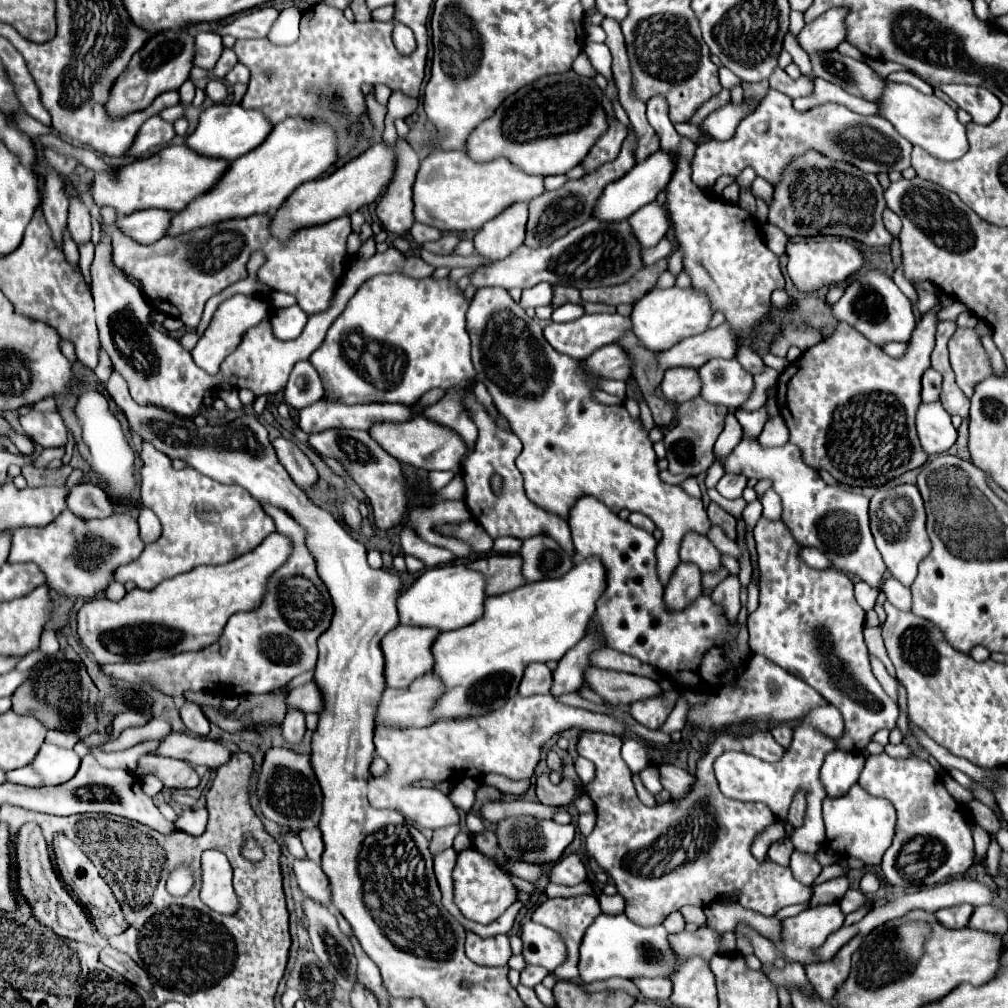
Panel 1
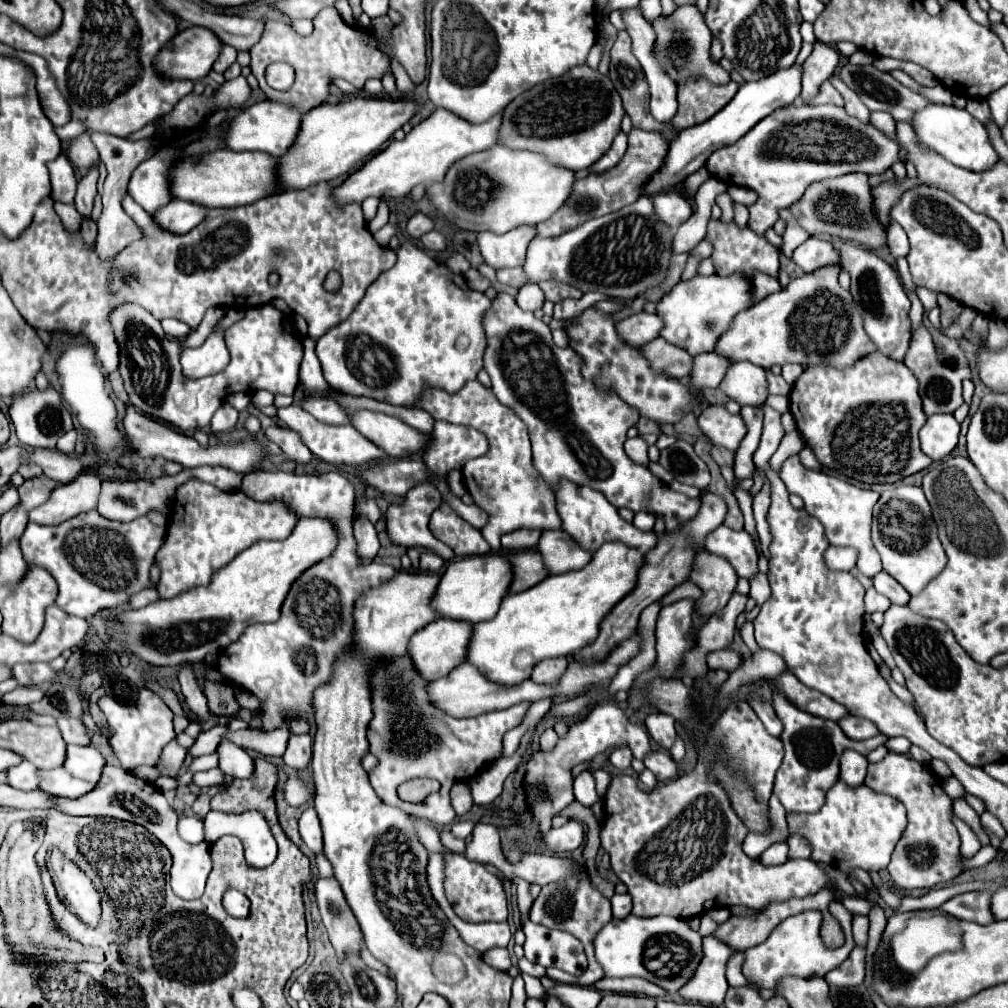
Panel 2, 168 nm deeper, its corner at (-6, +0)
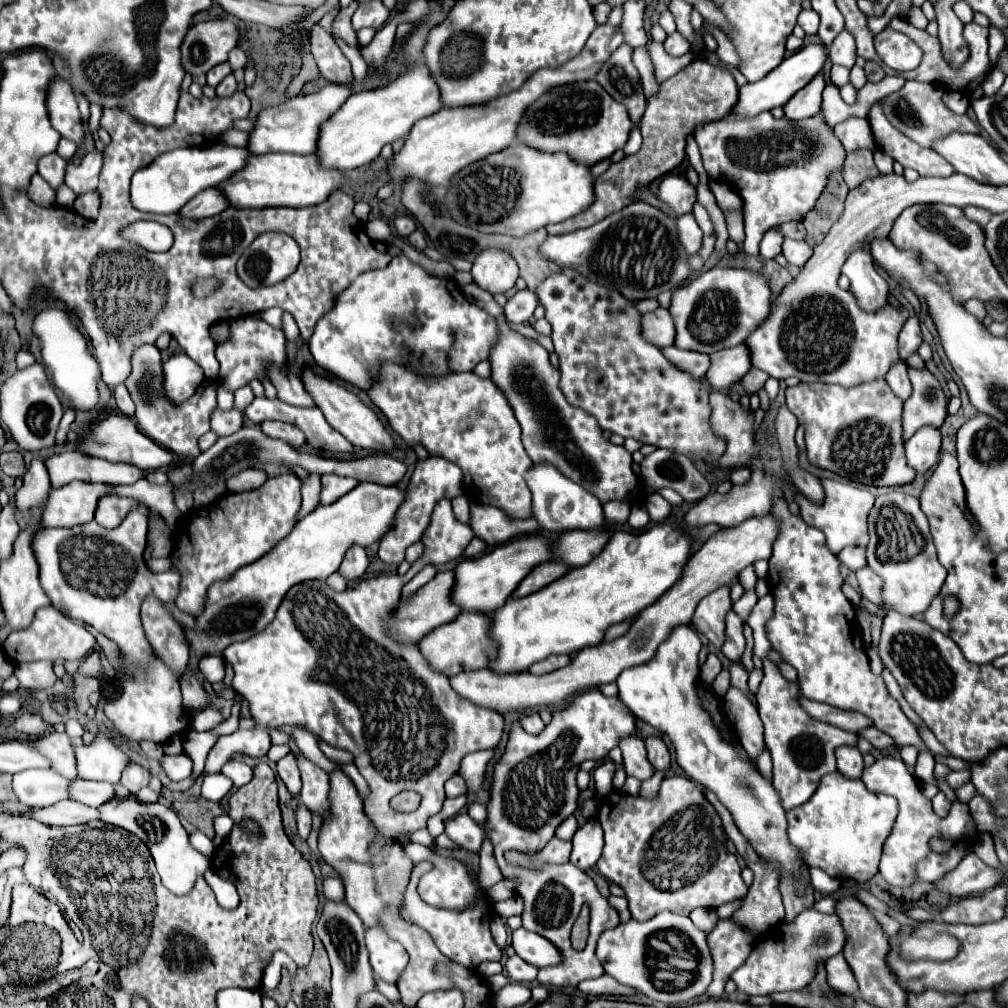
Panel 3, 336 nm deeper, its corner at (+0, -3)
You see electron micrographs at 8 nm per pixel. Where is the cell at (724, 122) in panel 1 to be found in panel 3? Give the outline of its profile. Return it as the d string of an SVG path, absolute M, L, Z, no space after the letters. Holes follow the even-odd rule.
M807 44L803 46L799 52L795 52L793 56L785 58L775 70L771 70L763 80L759 82L753 82L753 84L745 84L739 92L739 102L735 106L733 112L737 114L743 114L743 116L757 116L759 112L765 112L765 110L771 110L771 108L777 108L777 106L785 106L787 100L799 92L803 86L807 86L825 66L825 60L827 60L827 52L825 52L825 46L823 44Z

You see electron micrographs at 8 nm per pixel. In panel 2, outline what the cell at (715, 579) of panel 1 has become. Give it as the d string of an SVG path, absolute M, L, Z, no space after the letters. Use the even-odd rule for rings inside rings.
M688 579L661 598L661 607L674 603L679 599L692 598L696 600L701 597L701 595L701 589L698 586L694 585L690 579Z

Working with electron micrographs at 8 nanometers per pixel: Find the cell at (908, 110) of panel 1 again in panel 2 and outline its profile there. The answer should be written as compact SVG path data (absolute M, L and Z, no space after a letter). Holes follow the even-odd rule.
M929 103L925 109L919 109L917 115L913 115L913 129L929 149L937 151L957 167L963 167L969 171L985 171L999 161L999 155L995 153L995 149L987 139L987 131L983 123L971 117L965 109L957 109L953 105Z

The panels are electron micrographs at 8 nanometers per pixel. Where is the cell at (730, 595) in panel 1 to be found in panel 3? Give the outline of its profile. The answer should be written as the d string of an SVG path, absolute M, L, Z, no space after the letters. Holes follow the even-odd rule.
M735 612L727 614L725 634L727 634L727 638L723 644L723 654L731 662L739 662L745 652L745 636L743 636L743 620Z

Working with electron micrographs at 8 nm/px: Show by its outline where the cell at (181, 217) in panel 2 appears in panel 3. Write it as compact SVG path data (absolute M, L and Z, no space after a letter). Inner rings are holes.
M209 188L209 190L203 190L201 194L197 194L189 204L185 204L179 214L197 220L197 218L205 218L205 216L215 216L227 208L231 208L229 198L219 188Z

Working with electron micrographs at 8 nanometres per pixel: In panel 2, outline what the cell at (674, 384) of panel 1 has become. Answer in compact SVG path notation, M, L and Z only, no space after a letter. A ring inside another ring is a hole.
M701 353L693 357L693 373L689 373L689 387L693 391L715 389L731 363L717 353Z

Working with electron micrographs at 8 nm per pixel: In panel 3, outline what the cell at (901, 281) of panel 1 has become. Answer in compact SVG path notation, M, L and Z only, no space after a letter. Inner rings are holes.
M909 368L913 394L903 404L903 442L923 426L941 426L947 416L947 398L929 370Z

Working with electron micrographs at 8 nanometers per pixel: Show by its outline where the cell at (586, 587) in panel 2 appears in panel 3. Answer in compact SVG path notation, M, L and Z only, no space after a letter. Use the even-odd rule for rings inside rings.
M653 524L641 532L617 530L605 550L595 556L589 564L573 568L563 578L551 582L549 586L533 592L525 598L509 598L505 606L493 612L493 630L491 636L499 644L499 656L489 666L493 672L509 674L527 670L533 662L539 662L551 654L573 654L585 646L595 646L603 640L605 630L623 620L635 618L643 608L655 604L683 574L685 564L691 556L691 540L685 532L671 524Z

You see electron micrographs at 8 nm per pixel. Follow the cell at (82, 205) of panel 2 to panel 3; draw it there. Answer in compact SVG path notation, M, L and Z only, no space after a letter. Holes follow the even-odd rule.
M91 150L83 156L81 164L69 164L65 172L65 184L75 192L75 194L85 194L93 192L99 182L103 166L103 152L101 150Z

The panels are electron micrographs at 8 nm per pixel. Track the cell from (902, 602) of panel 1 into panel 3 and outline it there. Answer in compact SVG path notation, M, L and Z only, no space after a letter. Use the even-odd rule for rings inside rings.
M865 566L865 568L857 570L857 580L859 580L861 594L863 594L869 602L879 604L879 598L881 598L881 584L883 584L883 582L879 580L879 576L877 576L869 566Z

